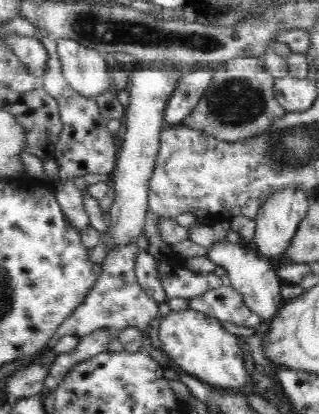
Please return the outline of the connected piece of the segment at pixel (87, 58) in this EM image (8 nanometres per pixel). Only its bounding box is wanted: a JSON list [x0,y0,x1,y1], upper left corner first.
[56,37,114,99]

